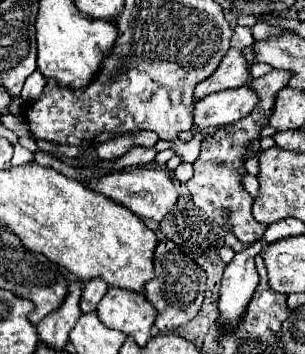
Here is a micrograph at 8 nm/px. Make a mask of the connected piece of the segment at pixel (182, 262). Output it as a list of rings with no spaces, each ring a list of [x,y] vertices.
[[[170,239],[158,241],[156,251],[154,251],[154,279],[144,285],[144,295],[158,311],[154,325],[162,333],[168,333],[180,327],[182,323],[190,321],[192,317],[196,317],[204,299],[204,287],[206,287],[206,271],[198,267],[198,263],[194,263],[190,257],[186,257],[174,241]]]

